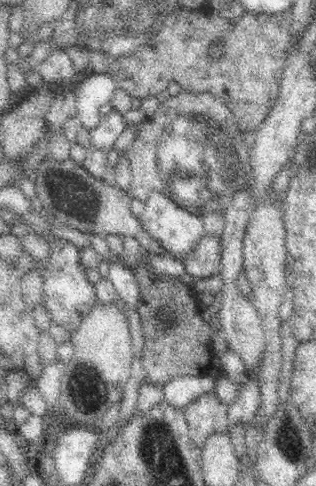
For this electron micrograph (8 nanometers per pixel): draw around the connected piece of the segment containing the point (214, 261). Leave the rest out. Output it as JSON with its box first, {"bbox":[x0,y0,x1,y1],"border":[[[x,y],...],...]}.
{"bbox":[183,234,222,279],"border":[[[205,234],[183,262],[187,272],[198,279],[218,273],[222,266],[222,235]]]}

